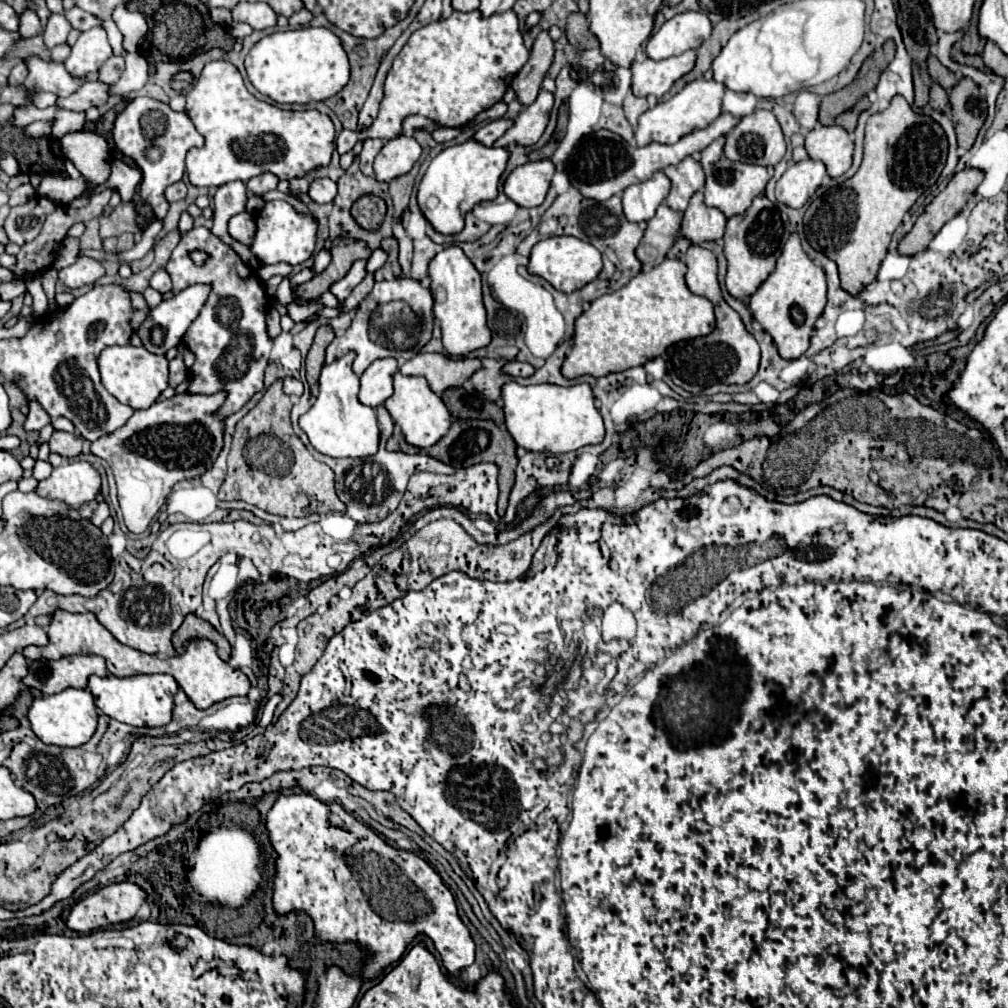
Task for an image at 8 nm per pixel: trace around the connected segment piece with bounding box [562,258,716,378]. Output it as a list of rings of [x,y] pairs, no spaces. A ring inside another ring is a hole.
[[[664,258],[652,270],[640,272],[638,276],[634,276],[620,290],[596,298],[590,304],[590,308],[576,318],[574,346],[562,364],[562,376],[564,378],[578,378],[578,376],[590,374],[594,378],[600,378],[600,376],[606,376],[610,372],[622,372],[622,370],[646,364],[648,360],[664,354],[664,350],[668,346],[672,346],[680,340],[690,340],[690,338],[710,334],[714,324],[716,324],[714,306],[710,304],[710,300],[696,296],[688,290],[686,282],[684,282],[684,274],[686,274],[686,264],[682,260]]]

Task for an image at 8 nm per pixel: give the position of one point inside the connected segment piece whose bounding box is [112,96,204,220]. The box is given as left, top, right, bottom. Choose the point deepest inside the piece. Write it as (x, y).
(145, 122)

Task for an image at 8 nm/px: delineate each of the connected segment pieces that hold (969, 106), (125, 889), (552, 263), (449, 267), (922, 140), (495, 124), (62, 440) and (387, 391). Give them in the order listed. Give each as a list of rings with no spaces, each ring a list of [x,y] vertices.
[[[962,78],[950,92],[950,104],[958,146],[962,150],[970,150],[986,120],[986,100],[970,78]]]
[[[132,882],[108,884],[76,902],[66,926],[74,932],[92,932],[106,928],[106,924],[132,920],[144,904],[144,898],[144,890]]]
[[[550,236],[546,240],[540,240],[532,248],[530,264],[528,264],[530,274],[546,278],[556,290],[566,292],[566,294],[592,282],[600,274],[600,270],[602,270],[600,252],[592,244],[578,240],[576,236]]]
[[[452,244],[438,252],[428,264],[430,292],[434,296],[434,316],[440,320],[442,344],[452,356],[466,356],[482,346],[490,344],[490,330],[486,326],[486,310],[482,304],[480,272],[462,252],[460,246]]]
[[[894,96],[886,110],[870,116],[866,122],[864,160],[858,172],[830,194],[826,192],[822,198],[814,198],[804,214],[804,234],[808,244],[838,264],[840,282],[846,292],[857,296],[865,286],[876,280],[894,230],[902,224],[904,214],[912,208],[918,196],[938,180],[946,162],[946,154],[948,140],[942,126],[930,116],[916,114],[904,96]]]
[[[492,120],[486,122],[478,128],[478,132],[474,134],[474,140],[482,142],[484,146],[492,146],[510,126],[514,126],[514,120]]]
[[[54,430],[54,434],[50,436],[50,452],[60,454],[62,458],[74,458],[82,452],[82,444],[84,438],[78,434],[70,434],[70,432],[58,432]]]
[[[394,358],[374,360],[360,376],[360,402],[376,408],[392,396],[392,376],[398,370]]]

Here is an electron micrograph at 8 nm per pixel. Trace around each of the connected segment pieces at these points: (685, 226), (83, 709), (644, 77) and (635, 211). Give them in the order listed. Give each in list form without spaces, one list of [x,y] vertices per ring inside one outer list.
[[[696,192],[690,198],[690,206],[682,216],[680,232],[694,244],[706,240],[718,242],[724,236],[724,226],[726,226],[726,216],[718,208],[706,206],[702,200],[702,192]]]
[[[66,688],[58,694],[52,696],[42,696],[36,698],[28,710],[28,720],[32,724],[34,734],[44,742],[44,744],[56,744],[62,748],[74,748],[86,744],[92,734],[96,732],[96,722],[98,722],[98,712],[94,704],[94,696],[88,690],[76,690],[76,688]]]
[[[686,50],[680,56],[672,56],[666,60],[650,60],[646,58],[644,62],[632,62],[630,72],[632,72],[632,92],[636,96],[648,96],[654,94],[656,98],[664,96],[670,86],[682,78],[686,72],[692,70],[696,62],[696,52]]]
[[[654,172],[650,180],[632,184],[622,194],[624,214],[630,222],[646,222],[654,216],[656,208],[666,200],[670,192],[670,180],[664,172]]]

